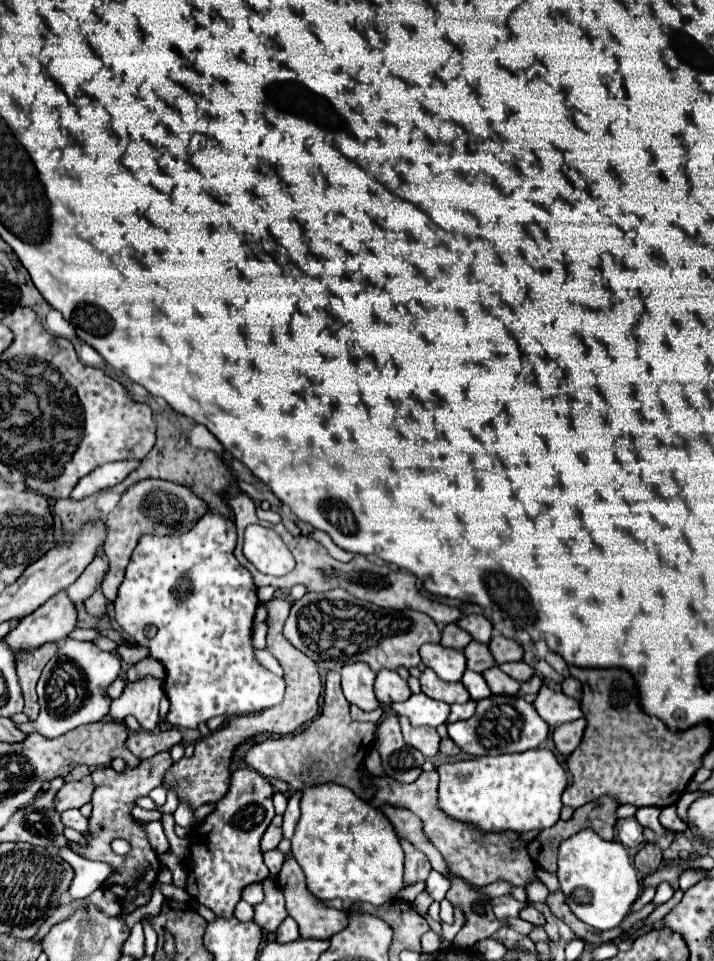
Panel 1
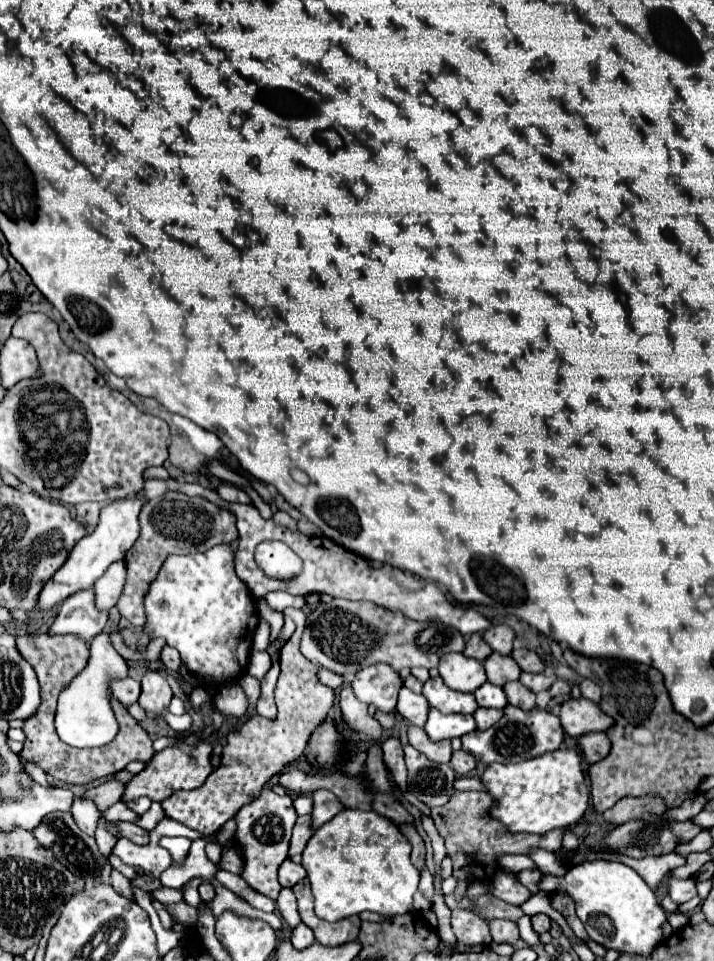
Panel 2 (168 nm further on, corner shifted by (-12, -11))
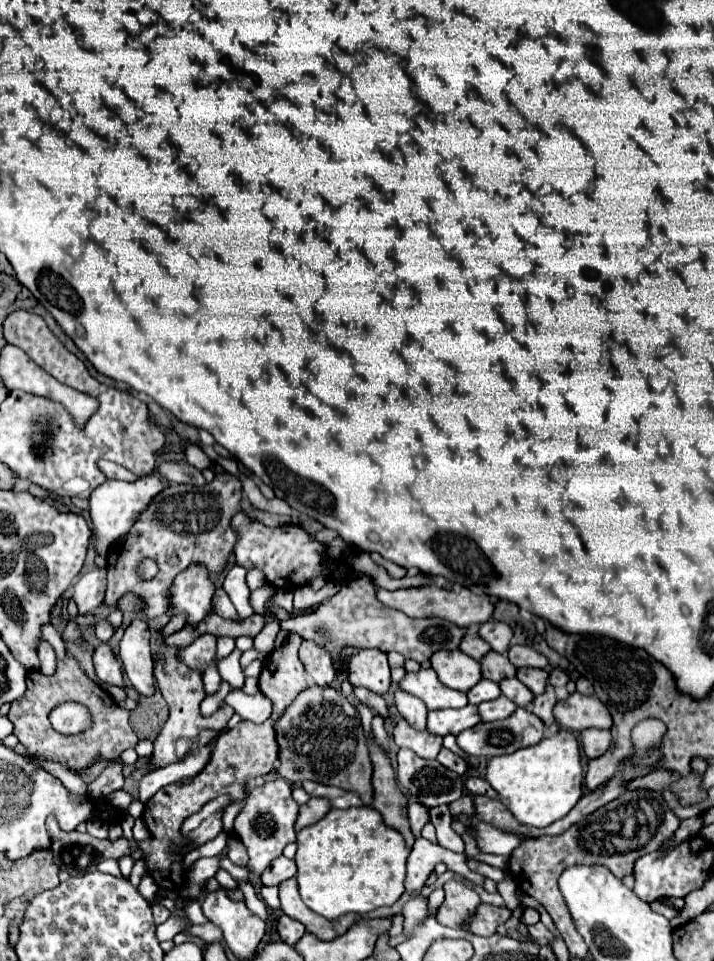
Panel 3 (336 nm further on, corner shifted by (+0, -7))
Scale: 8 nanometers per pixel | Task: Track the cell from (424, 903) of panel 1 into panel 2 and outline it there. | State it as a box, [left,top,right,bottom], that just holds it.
[429,789,563,901]

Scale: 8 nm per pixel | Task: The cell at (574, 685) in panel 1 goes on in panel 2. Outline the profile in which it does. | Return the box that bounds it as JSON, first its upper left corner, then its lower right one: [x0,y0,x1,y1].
[579,679,601,703]

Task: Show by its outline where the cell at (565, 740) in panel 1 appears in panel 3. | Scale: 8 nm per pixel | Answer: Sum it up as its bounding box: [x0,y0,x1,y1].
[581,729,611,759]

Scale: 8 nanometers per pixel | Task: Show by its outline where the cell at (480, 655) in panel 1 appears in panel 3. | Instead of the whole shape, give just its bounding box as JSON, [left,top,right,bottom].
[481,651,517,681]

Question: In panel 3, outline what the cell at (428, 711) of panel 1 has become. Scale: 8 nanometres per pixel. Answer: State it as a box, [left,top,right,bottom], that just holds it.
[427,705,479,735]

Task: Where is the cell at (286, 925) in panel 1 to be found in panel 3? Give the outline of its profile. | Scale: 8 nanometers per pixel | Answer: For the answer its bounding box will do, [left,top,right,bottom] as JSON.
[277,915,305,945]

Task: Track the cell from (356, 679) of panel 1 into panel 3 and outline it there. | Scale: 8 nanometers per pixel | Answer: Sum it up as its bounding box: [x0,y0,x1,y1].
[349,649,391,693]

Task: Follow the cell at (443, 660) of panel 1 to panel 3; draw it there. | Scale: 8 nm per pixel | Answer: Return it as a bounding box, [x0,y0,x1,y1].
[431,649,481,693]

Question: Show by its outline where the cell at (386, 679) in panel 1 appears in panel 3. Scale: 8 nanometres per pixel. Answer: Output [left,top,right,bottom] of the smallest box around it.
[395,691,427,731]

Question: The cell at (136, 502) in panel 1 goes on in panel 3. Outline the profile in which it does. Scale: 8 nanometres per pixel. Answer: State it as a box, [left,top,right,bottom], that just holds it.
[105,473,241,619]

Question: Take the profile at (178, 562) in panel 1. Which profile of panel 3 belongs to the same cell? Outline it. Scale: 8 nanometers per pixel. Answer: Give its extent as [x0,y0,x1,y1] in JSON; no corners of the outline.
[169,565,213,623]

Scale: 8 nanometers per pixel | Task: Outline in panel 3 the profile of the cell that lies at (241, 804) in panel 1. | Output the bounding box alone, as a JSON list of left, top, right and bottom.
[235,779,299,875]

